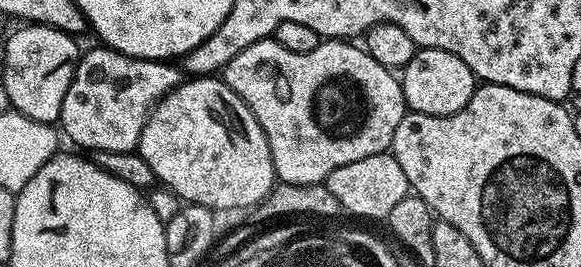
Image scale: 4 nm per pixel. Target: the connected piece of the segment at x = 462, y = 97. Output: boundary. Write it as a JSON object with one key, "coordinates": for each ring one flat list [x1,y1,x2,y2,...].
{"coordinates":[[418,48,414,57,400,68,402,97,409,111,429,116,451,116,460,111,472,98,476,77,456,54,439,48]]}

